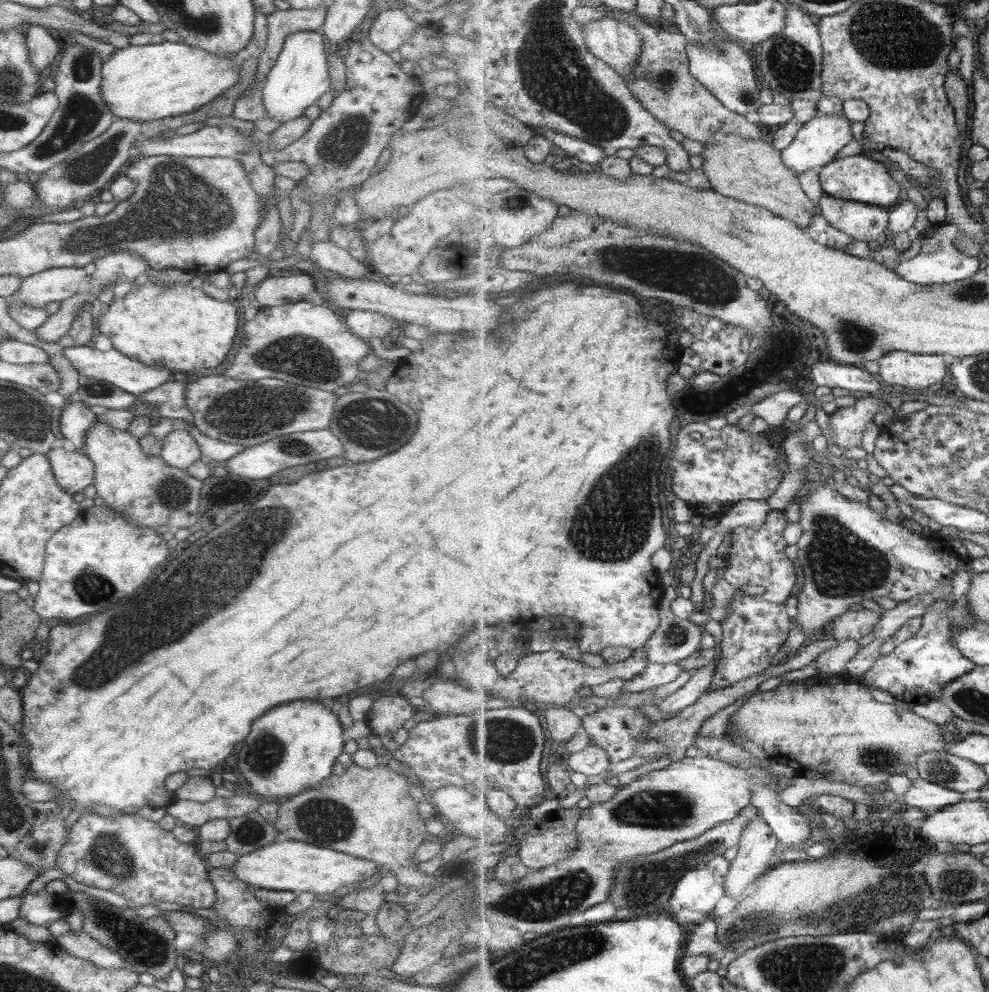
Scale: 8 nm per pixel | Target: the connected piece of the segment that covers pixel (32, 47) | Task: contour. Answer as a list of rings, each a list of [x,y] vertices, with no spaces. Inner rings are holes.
[[[24,26],[25,44],[27,47],[27,58],[29,64],[37,72],[41,72],[45,66],[53,62],[59,47],[55,39],[41,26]]]

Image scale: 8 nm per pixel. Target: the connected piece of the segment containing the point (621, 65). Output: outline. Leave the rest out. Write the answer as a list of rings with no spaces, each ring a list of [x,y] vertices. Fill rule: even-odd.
[[[606,14],[599,20],[585,23],[582,33],[585,36],[587,46],[595,56],[610,64],[619,74],[623,72],[623,76],[632,77],[632,68],[640,59],[639,55],[643,50],[643,37],[634,26],[631,26],[627,21],[617,20],[616,15]]]

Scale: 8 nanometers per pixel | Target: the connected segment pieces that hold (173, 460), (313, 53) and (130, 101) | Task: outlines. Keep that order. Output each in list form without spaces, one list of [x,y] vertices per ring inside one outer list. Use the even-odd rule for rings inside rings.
[[[173,430],[162,439],[162,446],[157,458],[171,468],[184,471],[200,455],[197,444],[186,430]]]
[[[297,31],[283,39],[280,51],[277,53],[271,70],[267,72],[266,79],[261,86],[261,104],[265,117],[273,118],[275,122],[287,122],[303,116],[308,106],[315,104],[322,94],[330,90],[330,78],[326,59],[325,38],[318,31]]]
[[[177,42],[129,44],[102,61],[99,94],[115,119],[142,123],[177,117],[211,102],[238,79],[238,65],[232,59]]]

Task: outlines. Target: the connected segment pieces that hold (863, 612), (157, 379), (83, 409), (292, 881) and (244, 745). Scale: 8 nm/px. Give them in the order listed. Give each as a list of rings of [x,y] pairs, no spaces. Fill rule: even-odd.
[[[862,608],[859,611],[849,611],[832,621],[832,635],[839,640],[861,640],[882,619],[883,613],[875,613]]]
[[[75,345],[62,347],[61,355],[77,371],[78,376],[102,380],[136,397],[167,382],[167,378],[172,374],[167,369],[143,365],[113,348],[107,351],[98,351],[92,345]]]
[[[79,400],[77,402],[61,401],[62,411],[59,417],[59,432],[63,439],[68,440],[77,451],[83,451],[83,437],[87,433],[87,429],[96,423],[96,414],[89,410],[89,406]]]
[[[289,839],[285,842],[271,842],[245,856],[239,856],[230,867],[237,880],[253,889],[287,891],[296,895],[303,891],[313,892],[315,895],[331,894],[341,886],[369,878],[377,868],[371,861]]]
[[[295,700],[269,710],[257,718],[251,732],[241,742],[237,753],[237,768],[249,788],[269,802],[285,796],[295,796],[322,784],[343,750],[341,724],[337,716],[323,708],[319,702]]]

